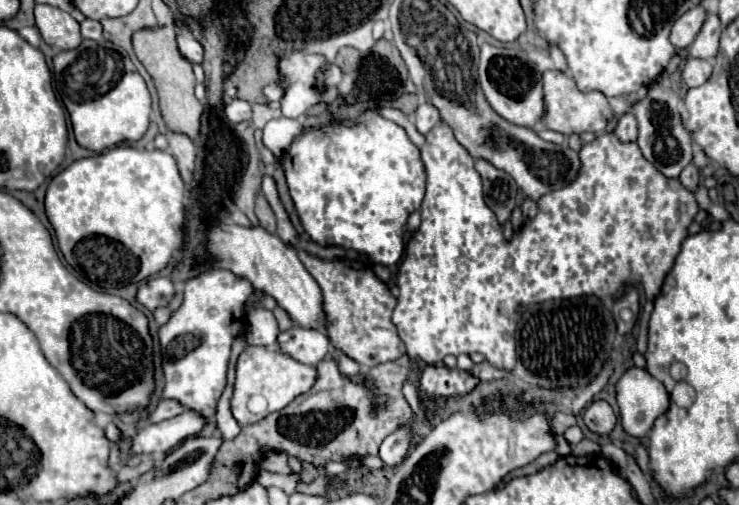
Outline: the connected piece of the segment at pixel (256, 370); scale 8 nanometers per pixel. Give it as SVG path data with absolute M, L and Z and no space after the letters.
M249 346L245 348L235 366L235 384L233 384L233 398L231 398L231 412L239 426L253 424L271 412L285 408L293 398L309 390L315 382L313 366L305 366L287 354L281 354L275 348L263 346Z

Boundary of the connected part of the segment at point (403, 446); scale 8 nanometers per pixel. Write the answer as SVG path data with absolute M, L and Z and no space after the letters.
M397 430L397 434L389 434L389 438L385 438L379 448L379 458L383 460L383 464L397 466L409 450L409 442L411 430Z

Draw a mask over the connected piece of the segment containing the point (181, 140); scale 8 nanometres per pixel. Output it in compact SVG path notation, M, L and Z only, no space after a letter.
M167 134L167 140L169 140L169 148L167 150L175 158L183 182L189 184L191 178L193 178L197 146L185 134Z

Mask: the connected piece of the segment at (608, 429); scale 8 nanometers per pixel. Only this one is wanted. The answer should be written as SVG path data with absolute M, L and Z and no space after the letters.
M603 400L593 402L585 410L583 420L585 420L585 426L595 434L611 434L615 424L617 424L617 416L615 416L613 408Z

